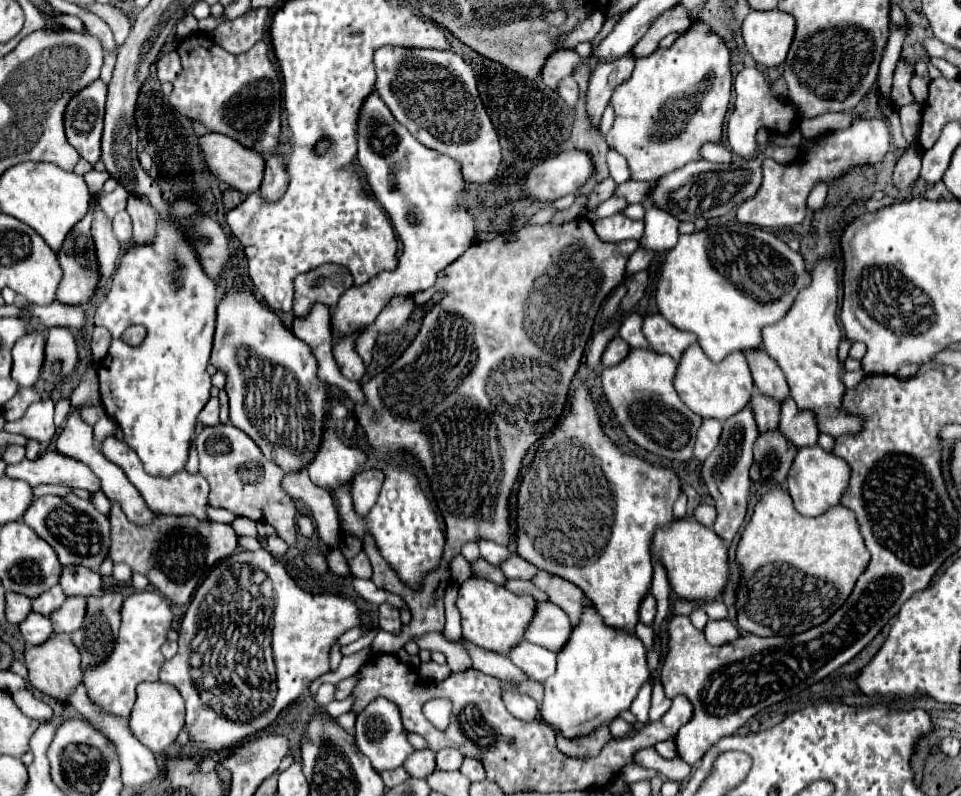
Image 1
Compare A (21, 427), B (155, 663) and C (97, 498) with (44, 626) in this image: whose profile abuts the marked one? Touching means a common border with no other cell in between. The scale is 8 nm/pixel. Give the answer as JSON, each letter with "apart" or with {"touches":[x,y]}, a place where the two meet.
{"A":"apart","B":"apart","C":"apart"}

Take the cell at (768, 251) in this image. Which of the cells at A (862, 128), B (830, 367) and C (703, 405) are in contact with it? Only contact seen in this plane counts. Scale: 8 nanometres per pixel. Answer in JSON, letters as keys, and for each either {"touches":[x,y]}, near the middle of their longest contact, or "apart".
{"A":{"touches":[756,226]},"B":{"touches":[788,311]},"C":{"touches":[714,361]}}

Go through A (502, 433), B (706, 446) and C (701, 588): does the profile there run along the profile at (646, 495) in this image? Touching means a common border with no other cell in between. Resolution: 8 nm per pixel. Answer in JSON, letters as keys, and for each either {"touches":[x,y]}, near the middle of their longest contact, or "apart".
{"A":{"touches":[558,421]},"B":"apart","C":{"touches":[654,535]}}

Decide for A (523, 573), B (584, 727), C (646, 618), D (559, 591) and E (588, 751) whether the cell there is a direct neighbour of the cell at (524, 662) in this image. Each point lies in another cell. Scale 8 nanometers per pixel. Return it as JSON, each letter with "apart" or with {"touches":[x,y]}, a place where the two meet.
{"A":"apart","B":{"touches":[555,669]},"C":"apart","D":"apart","E":"apart"}

